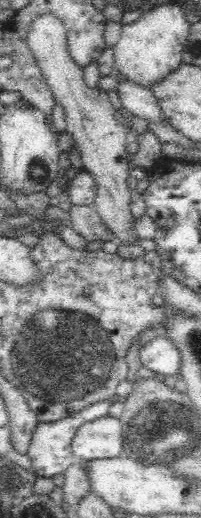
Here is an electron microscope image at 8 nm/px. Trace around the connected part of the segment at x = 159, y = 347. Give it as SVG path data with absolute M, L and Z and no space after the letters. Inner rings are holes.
M157 336L142 345L139 350L141 363L157 374L164 376L179 376L182 355L174 341L168 337Z

